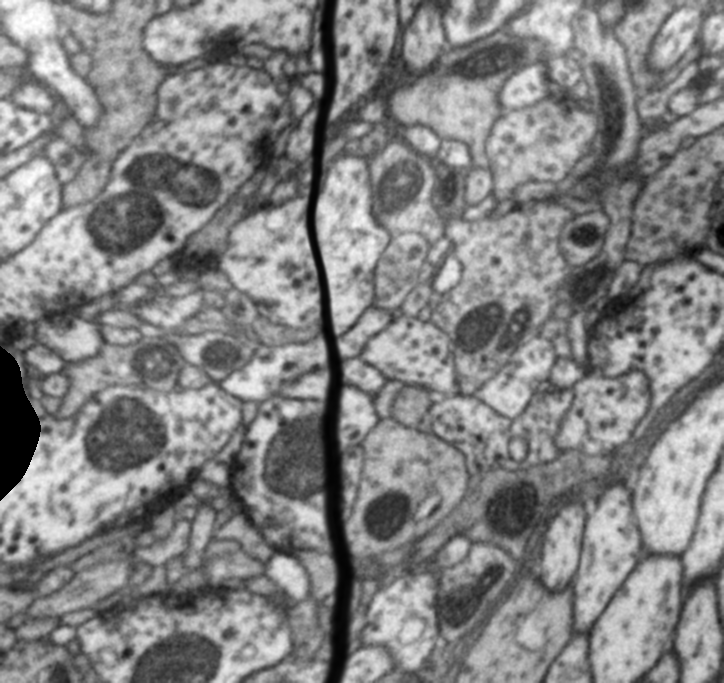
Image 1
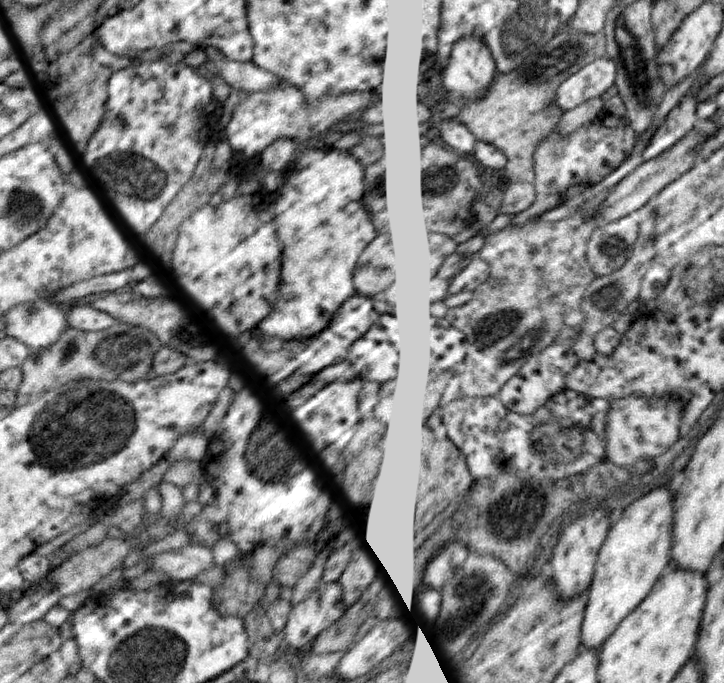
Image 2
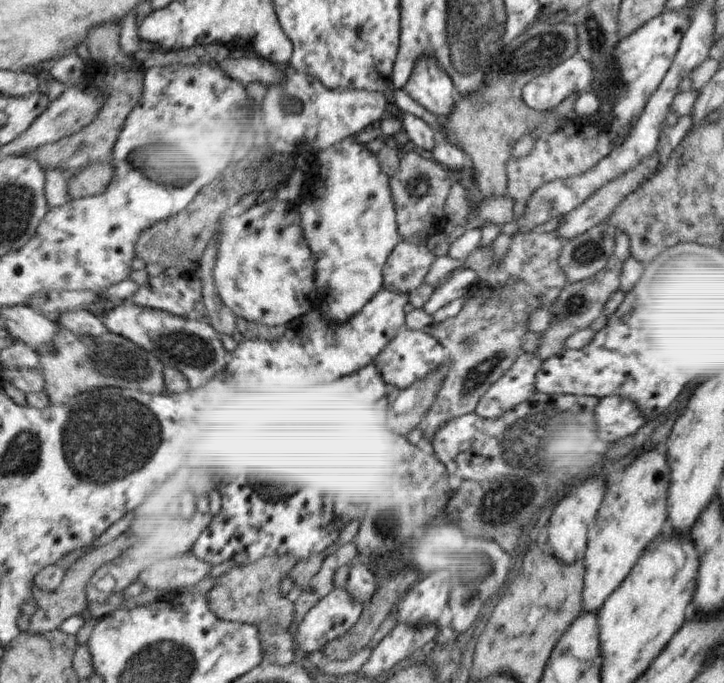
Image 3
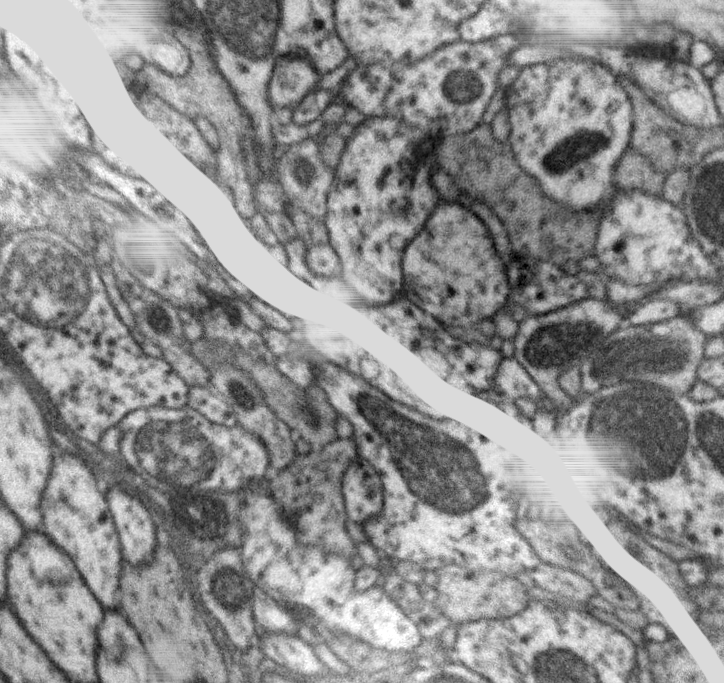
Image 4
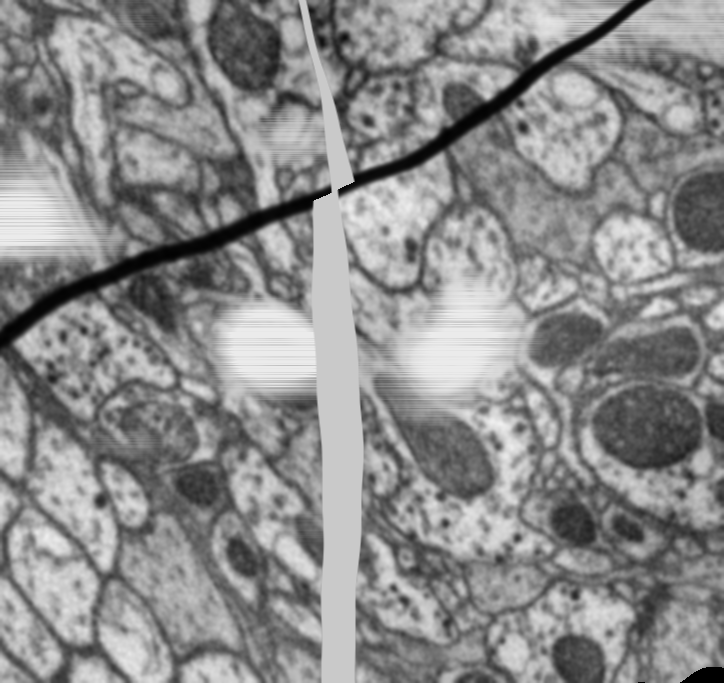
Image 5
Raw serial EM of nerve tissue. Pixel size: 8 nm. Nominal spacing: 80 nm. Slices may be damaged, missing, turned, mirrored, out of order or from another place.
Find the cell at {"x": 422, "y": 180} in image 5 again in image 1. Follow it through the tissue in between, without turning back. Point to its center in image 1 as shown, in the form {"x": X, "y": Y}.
{"x": 351, "y": 243}

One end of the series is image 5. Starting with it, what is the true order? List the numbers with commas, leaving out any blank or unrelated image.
5, 4, 3, 2, 1

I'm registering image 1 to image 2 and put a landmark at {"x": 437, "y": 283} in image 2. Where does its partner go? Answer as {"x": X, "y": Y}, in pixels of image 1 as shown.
{"x": 418, "y": 287}

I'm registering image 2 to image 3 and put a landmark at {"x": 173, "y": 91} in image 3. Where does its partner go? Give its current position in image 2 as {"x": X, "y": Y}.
{"x": 134, "y": 100}

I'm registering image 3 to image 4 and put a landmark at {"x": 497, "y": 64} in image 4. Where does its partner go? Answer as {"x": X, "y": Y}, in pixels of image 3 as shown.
{"x": 259, "y": 80}

